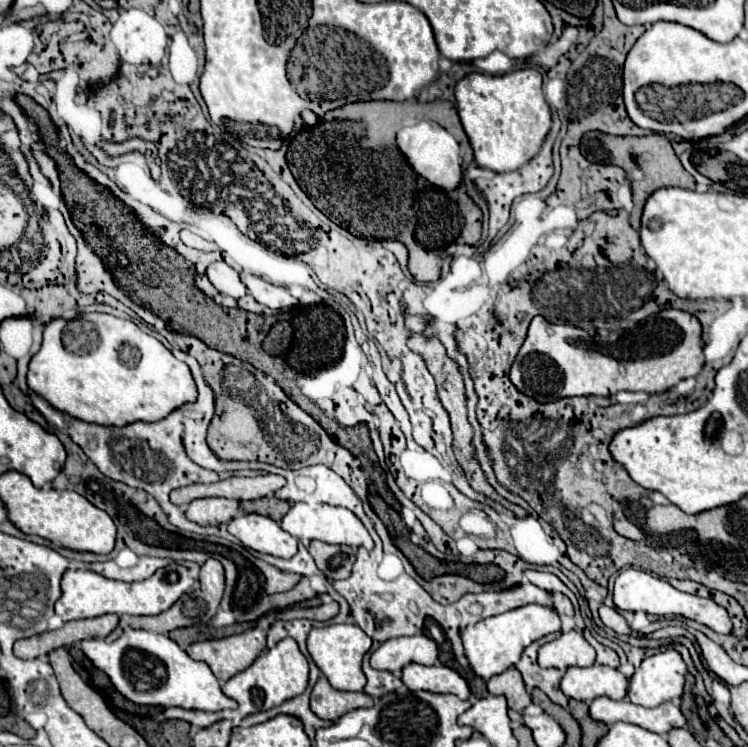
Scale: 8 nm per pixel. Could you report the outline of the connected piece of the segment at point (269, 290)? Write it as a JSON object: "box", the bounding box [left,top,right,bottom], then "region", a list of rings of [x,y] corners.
{"box":[242,275,298,309],"region":[[[246,275],[246,277],[242,277],[242,281],[246,283],[250,295],[258,303],[262,303],[270,309],[290,309],[290,307],[298,305],[298,299],[294,299],[290,295],[290,291],[284,287],[276,287],[272,283],[266,283],[264,279],[260,279],[256,275]]]}

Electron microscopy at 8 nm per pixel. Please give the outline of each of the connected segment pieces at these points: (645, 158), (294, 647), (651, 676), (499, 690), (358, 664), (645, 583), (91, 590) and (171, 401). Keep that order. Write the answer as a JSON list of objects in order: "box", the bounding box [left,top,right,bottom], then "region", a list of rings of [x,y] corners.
[{"box":[580,131,696,229],"region":[[[590,131],[582,137],[580,149],[582,155],[592,161],[592,163],[602,163],[602,147],[610,155],[610,163],[618,165],[626,171],[630,183],[632,183],[632,193],[634,193],[634,209],[630,213],[630,225],[634,229],[640,227],[640,215],[644,209],[646,199],[652,195],[652,191],[660,187],[684,187],[684,189],[696,189],[694,177],[682,167],[678,161],[670,141],[664,135],[646,135],[646,137],[614,137],[602,131]]]},{"box":[164,637,308,727],"region":[[[286,637],[282,641],[278,641],[278,645],[274,649],[264,651],[248,669],[244,669],[242,673],[234,675],[232,679],[228,679],[226,683],[222,683],[222,693],[230,699],[234,699],[238,703],[238,709],[234,711],[218,711],[218,713],[210,713],[206,717],[186,717],[186,709],[178,709],[178,707],[170,707],[164,711],[164,719],[182,719],[188,721],[190,725],[196,727],[208,727],[220,719],[230,719],[234,723],[242,721],[242,717],[250,715],[250,713],[258,713],[264,709],[270,709],[274,705],[280,705],[282,701],[300,695],[308,685],[308,661],[302,655],[302,651],[298,649],[298,643],[292,637]]]},{"box":[628,651,686,709],"region":[[[676,651],[646,657],[628,685],[628,699],[646,709],[676,701],[682,695],[686,665]]]},{"box":[488,667,530,711],"region":[[[510,667],[508,671],[494,675],[488,681],[488,691],[492,695],[504,695],[508,701],[508,707],[514,711],[524,711],[524,707],[530,705],[530,695],[524,689],[522,675],[516,667]]]},{"box":[308,623,372,691],"region":[[[354,623],[328,625],[328,627],[318,627],[310,631],[308,653],[334,689],[340,689],[340,691],[362,691],[364,689],[366,675],[362,673],[362,657],[372,645],[372,639],[364,635],[366,633]]]},{"box":[614,569,732,633],"region":[[[624,569],[616,581],[614,581],[614,605],[620,611],[644,611],[650,615],[680,615],[692,621],[698,621],[710,629],[714,629],[716,633],[730,633],[732,631],[732,623],[728,617],[728,611],[720,605],[716,605],[712,599],[702,599],[690,593],[682,593],[678,589],[674,589],[668,581],[640,571],[640,569]]]},{"box":[54,563,194,621],"region":[[[172,563],[166,569],[158,569],[152,577],[138,581],[138,583],[124,583],[124,581],[106,579],[106,577],[92,573],[92,571],[66,571],[62,575],[60,585],[62,585],[62,597],[56,601],[54,611],[64,621],[72,621],[72,619],[100,617],[106,613],[158,615],[158,613],[166,611],[172,603],[176,603],[176,599],[194,585],[194,579],[188,575],[188,571],[184,567]]]},{"box":[26,313,198,427],"region":[[[86,313],[76,319],[52,319],[44,327],[40,351],[30,359],[26,379],[28,387],[56,411],[104,427],[126,427],[136,421],[156,423],[178,407],[198,399],[196,383],[184,361],[178,361],[158,339],[144,333],[136,323],[106,313]]]}]

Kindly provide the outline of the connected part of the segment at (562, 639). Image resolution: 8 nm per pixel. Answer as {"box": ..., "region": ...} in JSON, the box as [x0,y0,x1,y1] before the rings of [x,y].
{"box":[538,631,596,667],"region":[[[578,631],[562,633],[558,639],[542,645],[538,649],[538,665],[540,667],[590,667],[596,659],[592,645]]]}

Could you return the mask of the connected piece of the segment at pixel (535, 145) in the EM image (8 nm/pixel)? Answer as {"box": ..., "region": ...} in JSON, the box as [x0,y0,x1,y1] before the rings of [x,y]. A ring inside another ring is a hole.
{"box":[454,69,550,173],"region":[[[518,69],[506,75],[470,73],[454,87],[456,109],[474,149],[478,167],[506,173],[526,165],[542,147],[550,131],[550,107],[542,95],[542,75],[536,69]]]}

